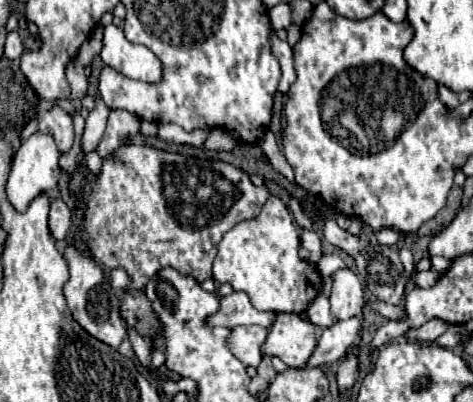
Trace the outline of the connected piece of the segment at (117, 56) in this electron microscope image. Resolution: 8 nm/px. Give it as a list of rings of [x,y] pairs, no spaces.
[[[105,25],[101,59],[105,65],[117,69],[125,77],[155,83],[159,71],[163,71],[161,61],[145,45],[135,45],[125,39],[119,27]]]

